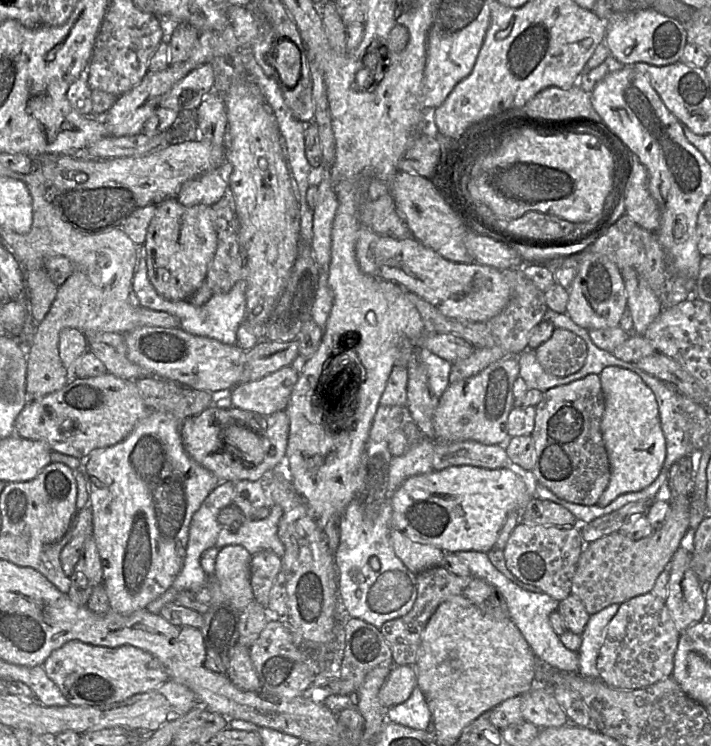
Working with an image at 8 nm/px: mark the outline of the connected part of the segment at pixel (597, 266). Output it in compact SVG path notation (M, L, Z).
M582 251L582 262L577 268L568 289L566 314L578 326L588 330L619 326L620 319L627 309L627 298L620 269L607 257Z

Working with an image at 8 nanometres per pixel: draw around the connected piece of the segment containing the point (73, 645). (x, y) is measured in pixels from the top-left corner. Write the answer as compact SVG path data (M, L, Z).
M71 640L53 651L42 667L69 704L74 706L110 706L154 690L170 680L156 657L129 645L109 648Z

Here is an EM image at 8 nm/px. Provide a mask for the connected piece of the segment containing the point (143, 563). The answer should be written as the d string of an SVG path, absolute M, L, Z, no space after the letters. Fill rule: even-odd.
M152 410L136 425L133 431L124 440L113 446L95 450L83 463L83 470L88 481L88 506L92 511L93 537L103 566L103 584L106 594L112 594L112 596L110 596L111 609L120 614L130 614L137 610L147 609L148 604L171 587L184 562L192 517L209 493L220 483L212 472L195 462L189 456L183 445L180 426L181 422L166 412Z

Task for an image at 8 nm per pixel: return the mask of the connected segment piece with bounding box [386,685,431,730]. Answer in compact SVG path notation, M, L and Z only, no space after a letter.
M417 685L405 702L386 709L386 719L415 730L430 730L431 713Z

